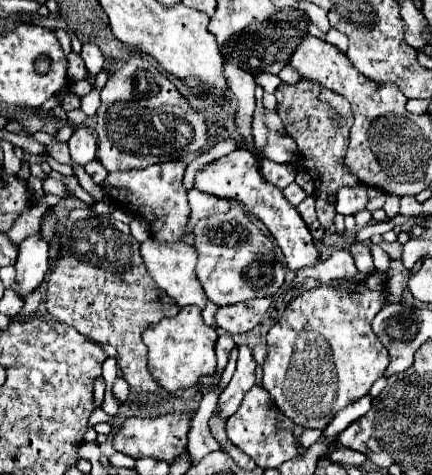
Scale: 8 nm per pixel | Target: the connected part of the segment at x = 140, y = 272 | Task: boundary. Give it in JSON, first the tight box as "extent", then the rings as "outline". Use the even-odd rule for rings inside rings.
{"extent":[46,208,180,402],"outline":[[[80,208],[70,212],[58,236],[62,252],[46,286],[46,310],[86,338],[116,346],[120,376],[128,380],[130,396],[144,402],[156,400],[158,384],[146,370],[146,346],[140,334],[160,318],[176,316],[180,306],[152,282],[128,224],[96,214],[92,208]]]}

